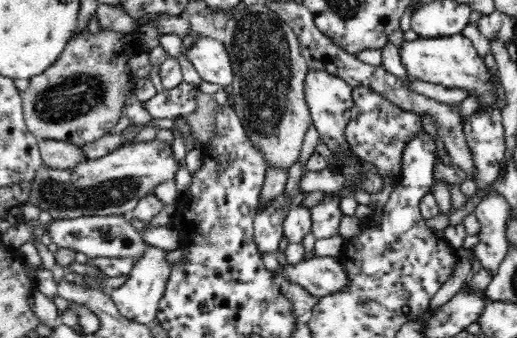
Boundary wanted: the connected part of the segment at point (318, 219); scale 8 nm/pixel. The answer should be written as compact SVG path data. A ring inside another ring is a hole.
M326 193L323 199L311 209L311 232L316 239L327 239L339 234L341 218L340 199L335 193Z

